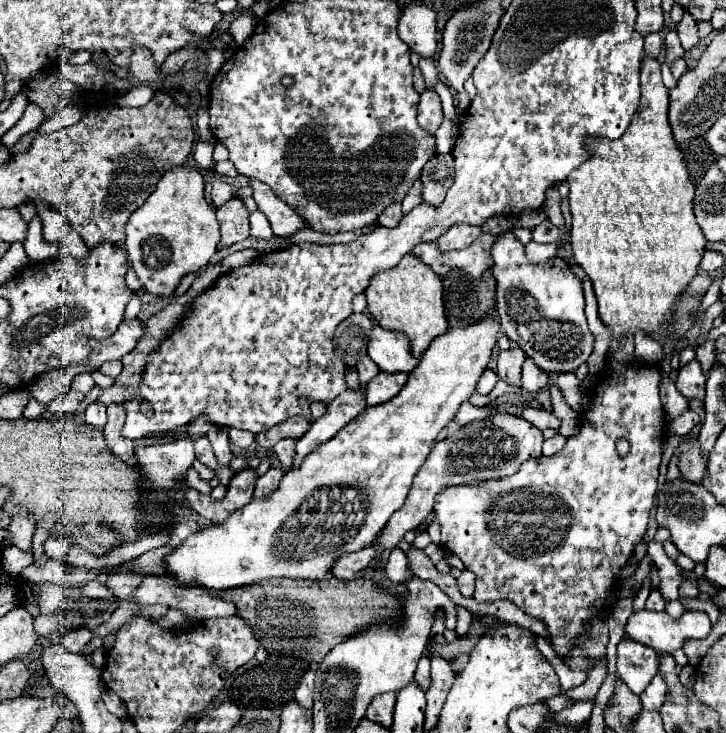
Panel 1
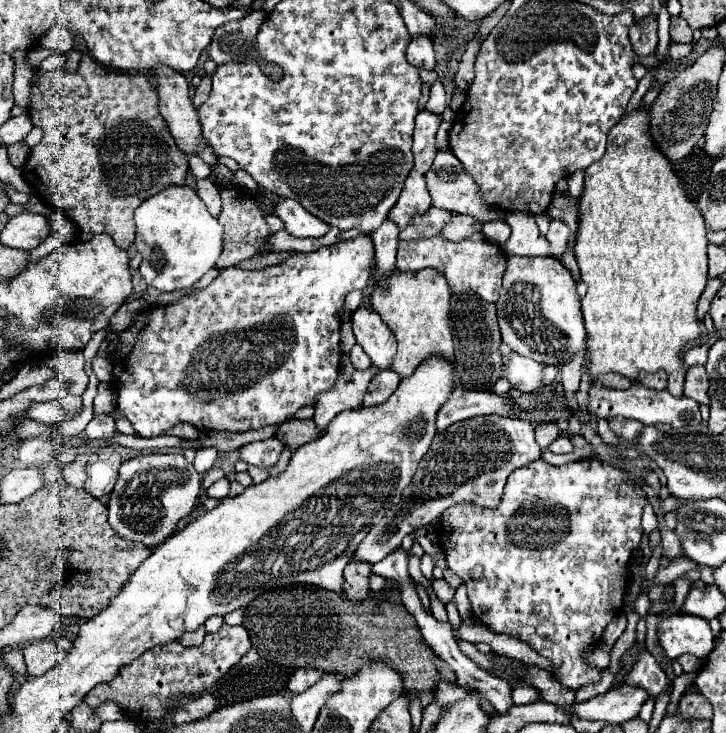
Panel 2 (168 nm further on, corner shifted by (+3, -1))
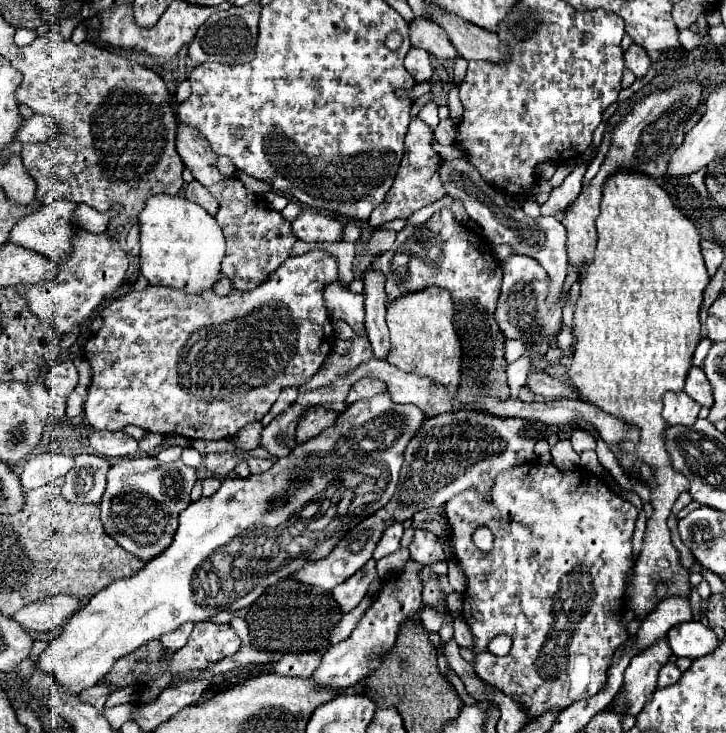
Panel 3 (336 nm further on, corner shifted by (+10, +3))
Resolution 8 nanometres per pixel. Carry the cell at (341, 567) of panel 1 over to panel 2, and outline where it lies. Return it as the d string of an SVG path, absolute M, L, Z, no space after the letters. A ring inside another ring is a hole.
M351 562L345 568L345 584L343 584L343 598L351 602L363 602L369 594L369 576L371 566L367 562Z

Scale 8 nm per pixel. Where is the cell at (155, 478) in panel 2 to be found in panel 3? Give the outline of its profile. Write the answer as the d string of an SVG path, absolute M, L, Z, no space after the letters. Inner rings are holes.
M154 456L118 460L108 470L108 486L100 502L104 530L124 550L144 562L158 556L172 542L178 528L178 514L190 504L190 490L196 480L196 470L180 460L174 462L174 468L162 466Z

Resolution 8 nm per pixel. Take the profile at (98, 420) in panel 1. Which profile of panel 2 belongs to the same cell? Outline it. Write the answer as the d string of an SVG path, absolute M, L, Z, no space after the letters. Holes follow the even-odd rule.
M109 414L95 416L95 418L87 424L85 434L87 434L89 440L111 440L111 438L117 434L115 420L113 420Z

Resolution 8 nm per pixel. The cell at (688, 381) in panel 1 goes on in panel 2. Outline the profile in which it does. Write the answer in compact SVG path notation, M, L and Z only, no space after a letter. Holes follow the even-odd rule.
M691 366L687 370L683 394L697 400L699 404L709 404L707 390L709 390L709 378L707 378L707 372L705 372L705 366Z

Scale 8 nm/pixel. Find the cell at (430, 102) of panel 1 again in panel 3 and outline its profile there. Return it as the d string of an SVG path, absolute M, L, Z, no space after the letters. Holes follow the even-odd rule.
M418 116L412 118L408 134L406 134L406 144L404 144L404 158L400 164L400 170L396 174L396 180L392 184L392 188L388 190L386 200L372 212L368 224L372 228L380 228L386 222L392 222L396 218L408 218L410 214L414 214L416 210L440 200L444 196L444 186L438 178L438 164L440 164L440 154L434 150L432 146L434 140L434 130L424 124Z

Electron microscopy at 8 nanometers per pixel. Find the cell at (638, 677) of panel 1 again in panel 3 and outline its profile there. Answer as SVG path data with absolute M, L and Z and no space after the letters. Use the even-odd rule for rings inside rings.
M666 662L662 668L660 668L660 674L658 674L658 688L666 688L670 684L674 684L678 680L678 668L676 664L672 662Z

